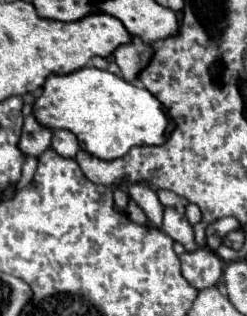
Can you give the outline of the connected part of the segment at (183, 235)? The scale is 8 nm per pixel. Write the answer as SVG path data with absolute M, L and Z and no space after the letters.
M166 209L164 211L164 219L162 219L162 231L166 231L166 235L170 235L174 241L182 243L186 247L186 251L194 251L198 249L198 245L194 243L194 231L192 225L188 223L186 215L176 211L176 209Z

